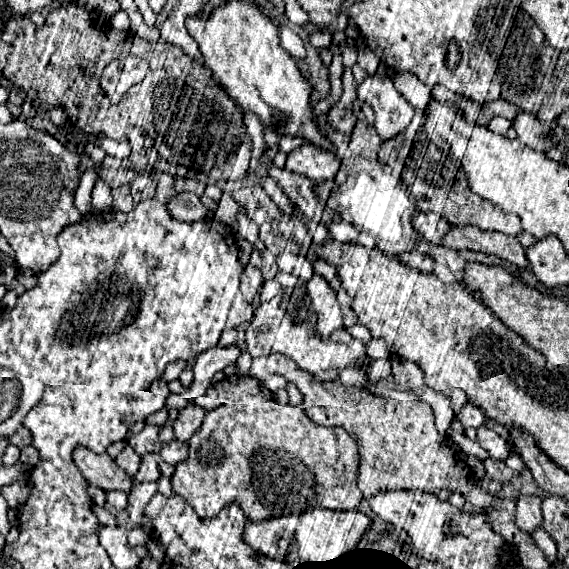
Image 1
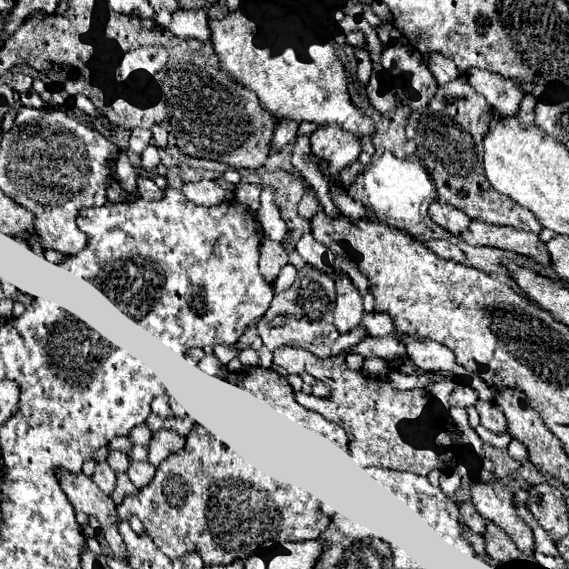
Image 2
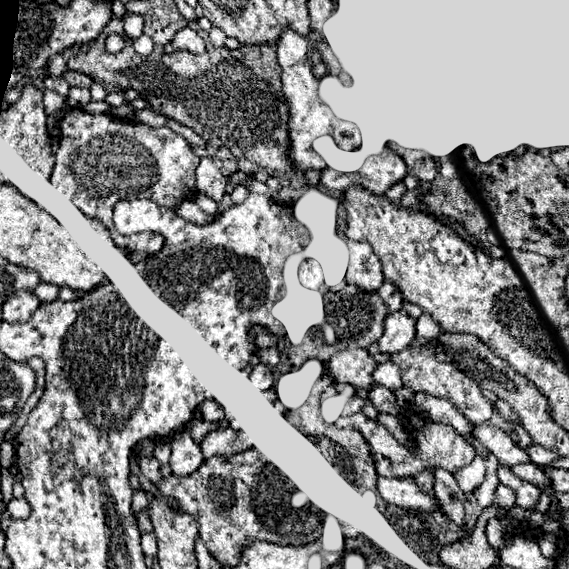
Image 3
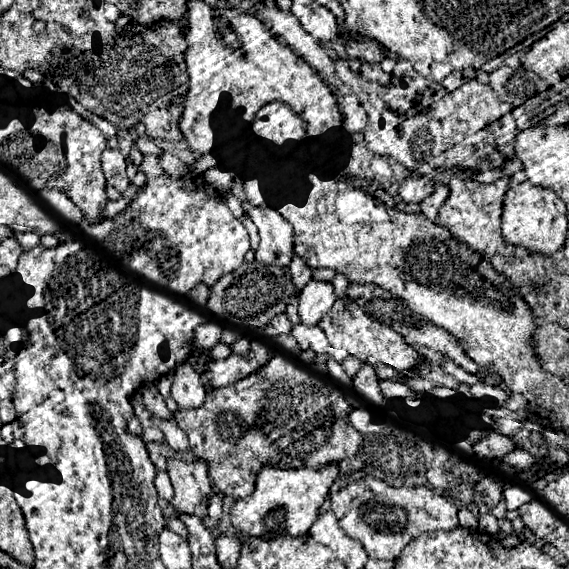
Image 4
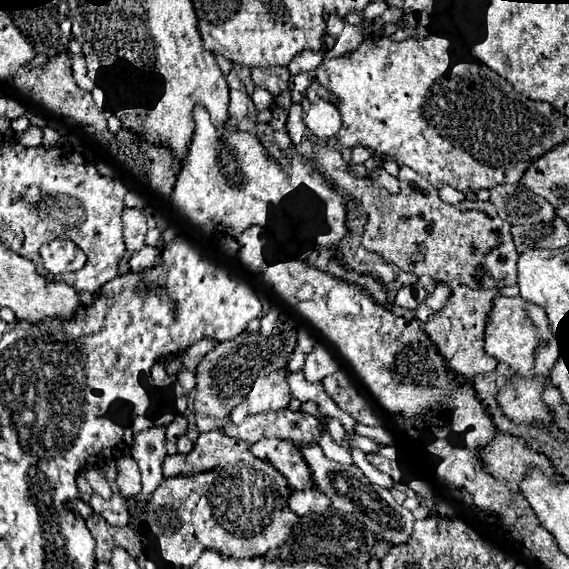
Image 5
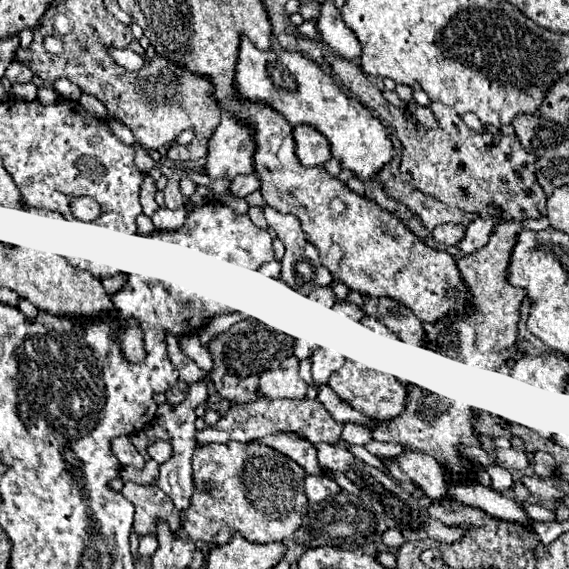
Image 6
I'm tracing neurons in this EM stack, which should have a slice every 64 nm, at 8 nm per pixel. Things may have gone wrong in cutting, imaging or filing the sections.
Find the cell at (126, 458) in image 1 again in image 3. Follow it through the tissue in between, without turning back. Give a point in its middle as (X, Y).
(150, 468)

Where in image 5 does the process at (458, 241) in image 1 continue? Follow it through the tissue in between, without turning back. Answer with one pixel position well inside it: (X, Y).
(459, 327)

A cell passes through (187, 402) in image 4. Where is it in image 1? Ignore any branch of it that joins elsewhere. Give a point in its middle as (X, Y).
(175, 454)

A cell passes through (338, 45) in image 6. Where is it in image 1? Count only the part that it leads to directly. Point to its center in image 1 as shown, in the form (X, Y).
(393, 114)

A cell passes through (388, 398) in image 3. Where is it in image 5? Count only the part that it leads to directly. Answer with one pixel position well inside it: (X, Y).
(336, 452)

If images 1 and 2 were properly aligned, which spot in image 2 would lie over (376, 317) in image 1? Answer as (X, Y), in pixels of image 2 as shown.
(397, 305)

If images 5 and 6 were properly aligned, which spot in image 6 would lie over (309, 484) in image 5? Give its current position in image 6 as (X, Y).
(327, 475)

